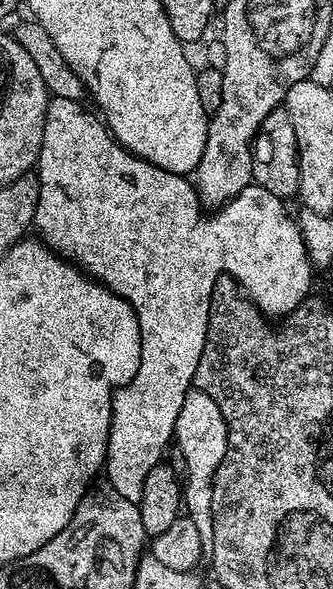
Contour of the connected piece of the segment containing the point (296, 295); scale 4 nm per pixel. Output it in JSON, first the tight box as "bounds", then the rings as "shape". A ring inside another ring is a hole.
{"bounds":[34,96,313,503],"shape":[[[52,96],[50,98],[48,107],[47,107],[47,132],[45,134],[45,161],[47,157],[47,178],[44,176],[39,183],[39,206],[37,207],[37,211],[35,212],[35,223],[34,228],[36,230],[39,229],[38,236],[41,238],[43,244],[48,245],[49,248],[55,250],[56,253],[59,254],[60,257],[66,257],[70,259],[78,268],[82,269],[84,273],[87,274],[88,277],[95,278],[96,281],[99,282],[100,285],[106,285],[109,291],[113,291],[120,297],[121,299],[125,299],[128,301],[131,306],[133,307],[133,311],[137,315],[137,319],[139,320],[139,326],[141,327],[141,367],[137,367],[137,375],[133,375],[133,379],[129,384],[123,386],[122,389],[115,390],[112,398],[111,398],[111,430],[109,431],[109,439],[107,440],[107,459],[105,462],[105,481],[106,484],[113,486],[117,491],[121,491],[121,495],[125,495],[125,499],[129,499],[130,501],[134,501],[136,503],[140,502],[142,499],[142,485],[145,483],[145,477],[149,474],[155,464],[162,462],[164,460],[165,455],[163,452],[167,449],[167,441],[168,445],[169,442],[174,438],[175,435],[175,424],[177,423],[177,415],[181,415],[181,403],[185,403],[185,395],[189,392],[195,383],[195,372],[197,371],[197,363],[201,359],[201,355],[203,354],[203,348],[205,347],[205,343],[207,342],[207,324],[209,323],[209,303],[211,302],[211,292],[213,291],[213,287],[215,286],[215,280],[221,276],[229,276],[234,279],[235,282],[240,287],[240,290],[246,296],[250,297],[252,301],[255,302],[255,306],[263,312],[268,318],[276,319],[275,317],[279,317],[278,319],[286,318],[288,313],[294,311],[296,307],[302,302],[306,301],[309,294],[312,292],[311,289],[311,271],[313,272],[313,264],[307,254],[306,243],[303,242],[302,233],[299,230],[296,218],[294,216],[287,214],[287,209],[282,200],[280,198],[274,197],[273,195],[269,195],[269,191],[265,191],[262,187],[257,184],[249,184],[246,185],[241,192],[233,198],[232,201],[227,201],[223,205],[218,206],[214,210],[215,217],[203,217],[203,212],[205,212],[205,206],[202,201],[199,200],[199,191],[195,188],[194,184],[184,174],[181,173],[170,173],[169,171],[165,171],[161,167],[157,167],[153,163],[149,163],[148,161],[142,161],[140,157],[136,157],[134,153],[129,152],[127,149],[123,148],[122,145],[119,144],[118,141],[115,140],[114,137],[111,136],[110,129],[107,128],[106,124],[94,112],[93,114],[90,113],[89,110],[86,109],[84,102],[82,100],[74,101],[73,99],[63,99],[59,97]]]}

